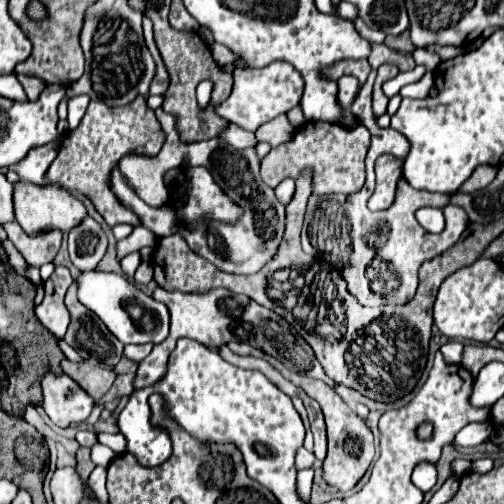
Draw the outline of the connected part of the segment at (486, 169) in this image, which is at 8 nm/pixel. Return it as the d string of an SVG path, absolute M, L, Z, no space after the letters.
M488 164L478 166L478 168L472 172L470 180L464 182L464 192L474 192L474 190L480 190L480 188L488 186L488 184L494 180L496 170L498 170L496 166L488 166Z

